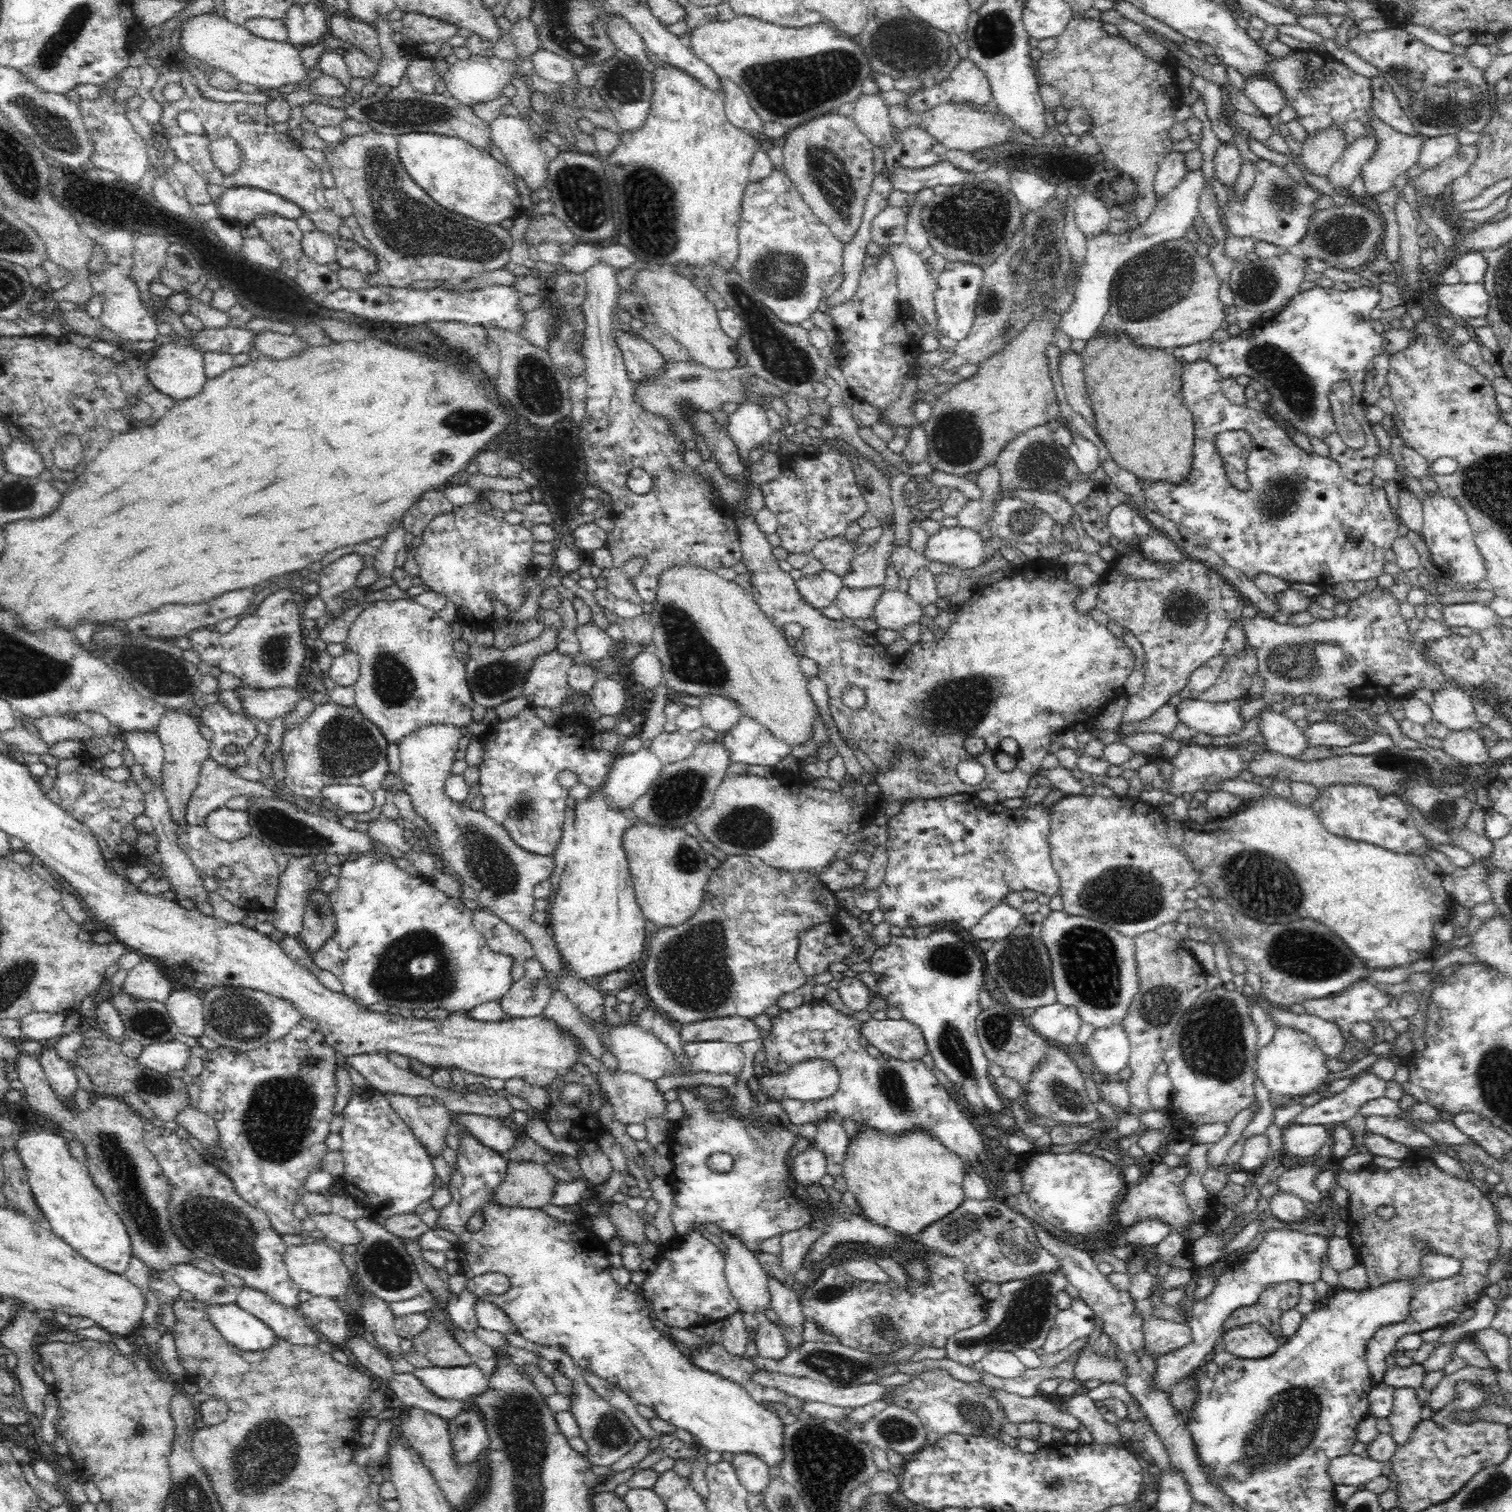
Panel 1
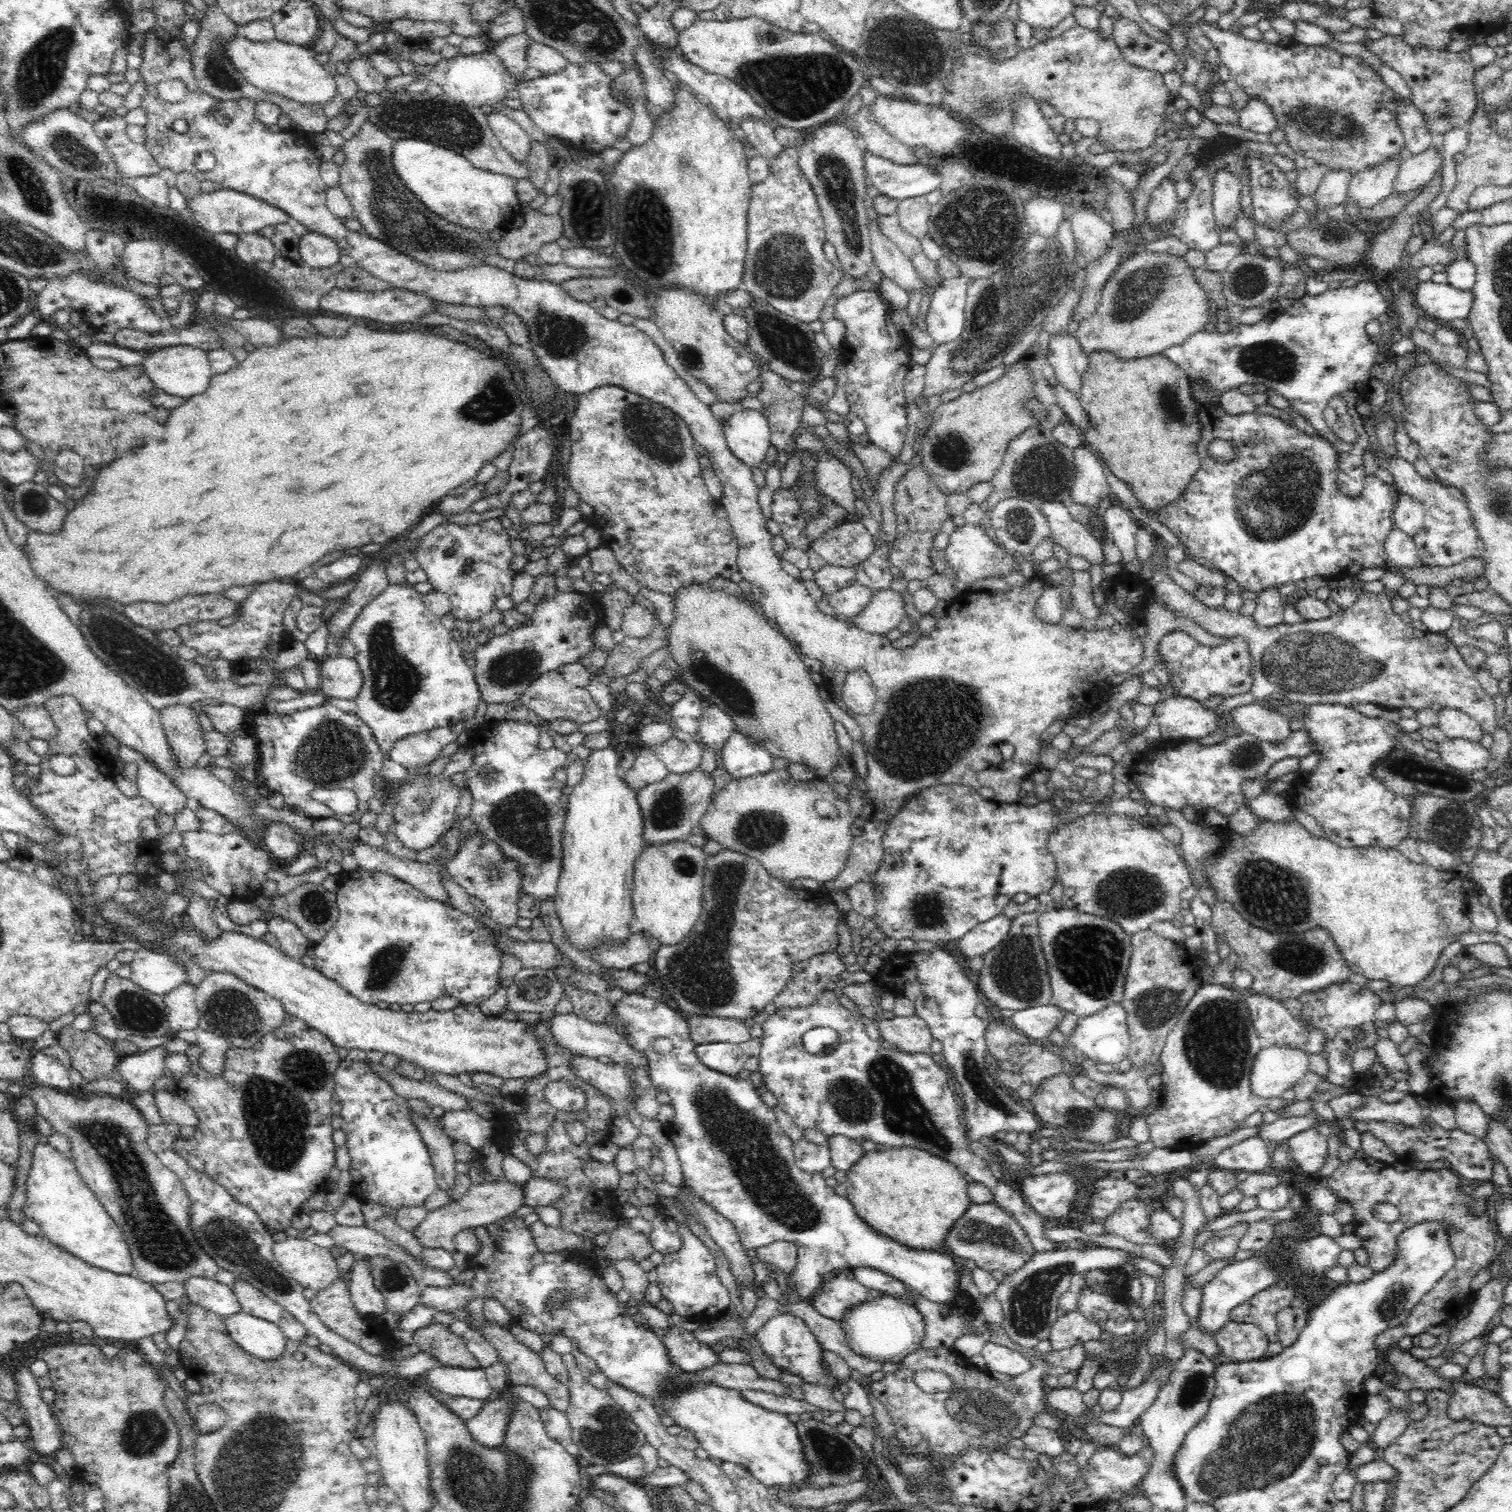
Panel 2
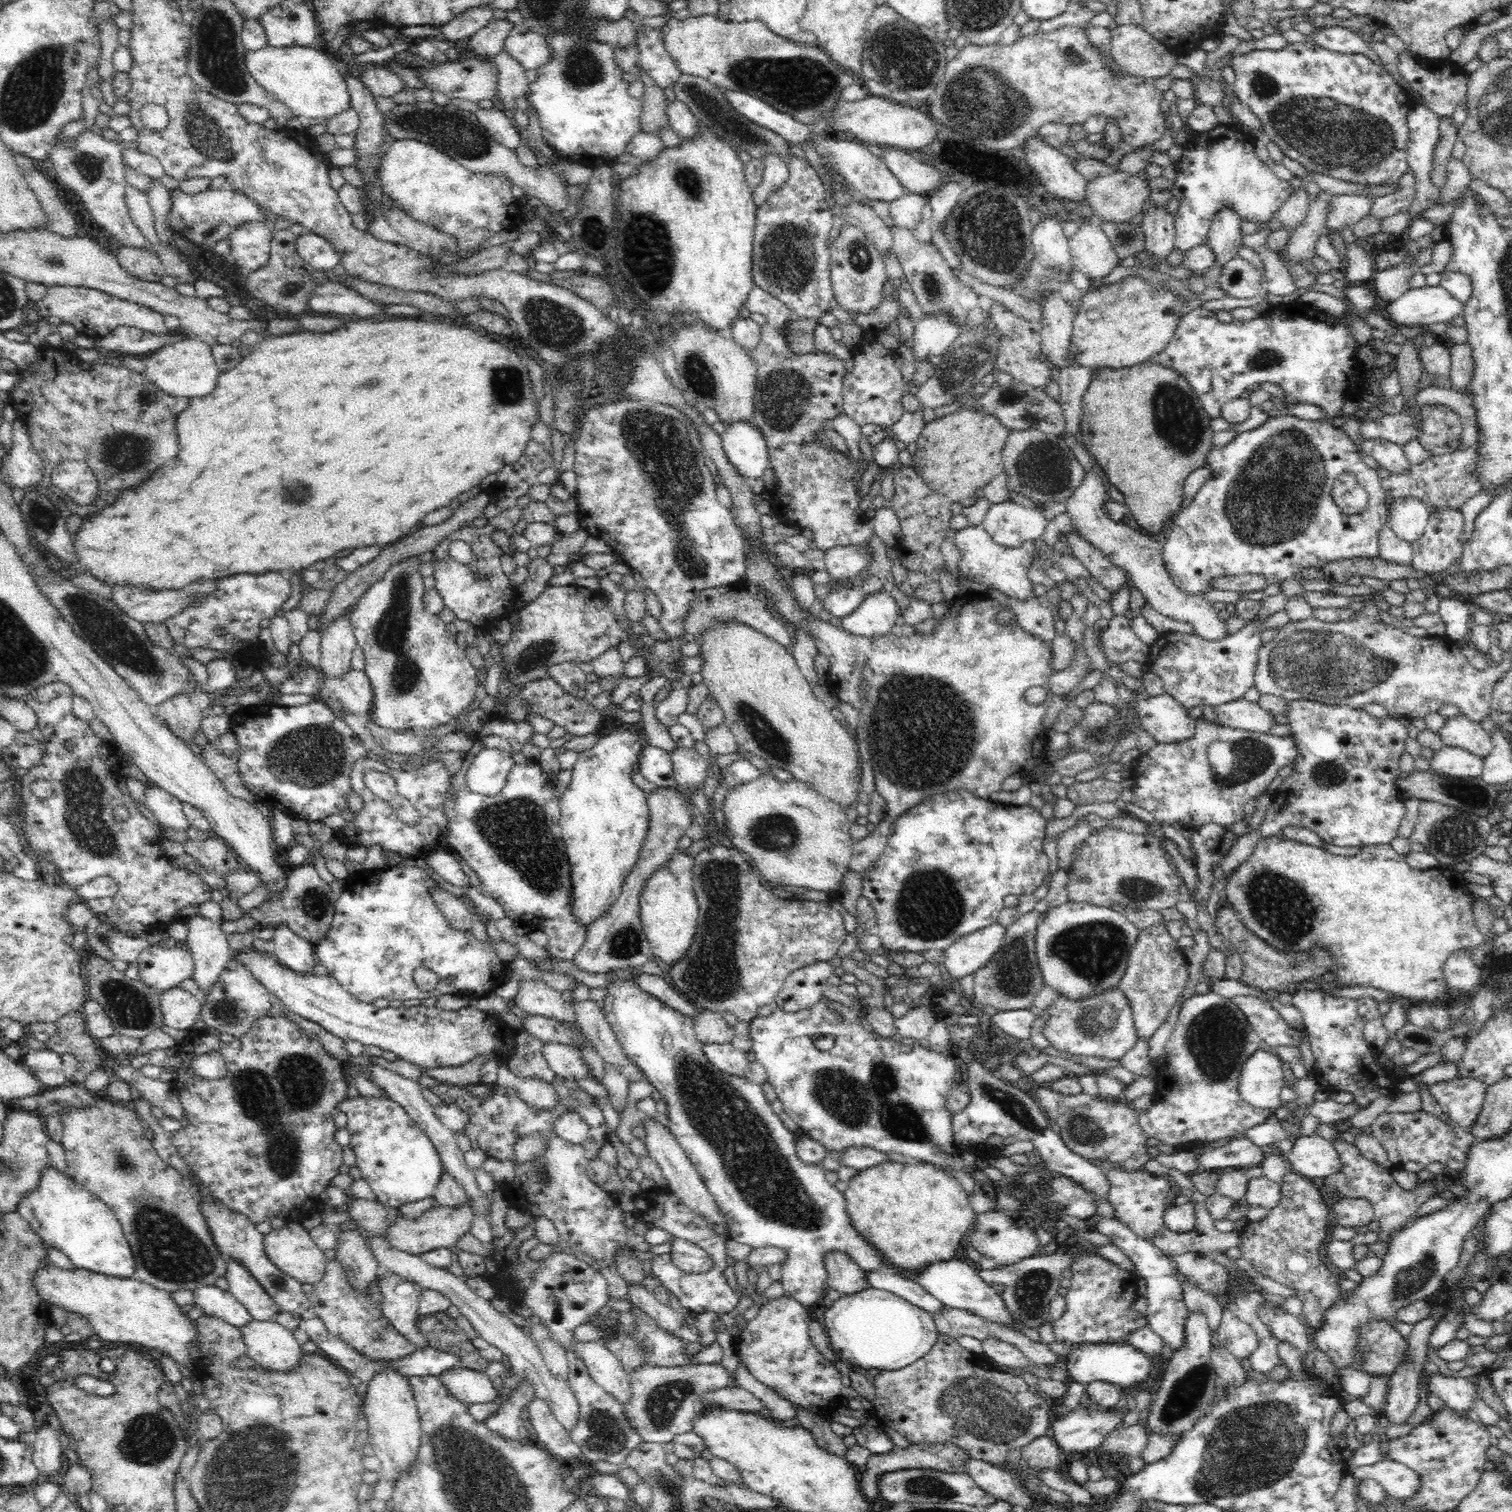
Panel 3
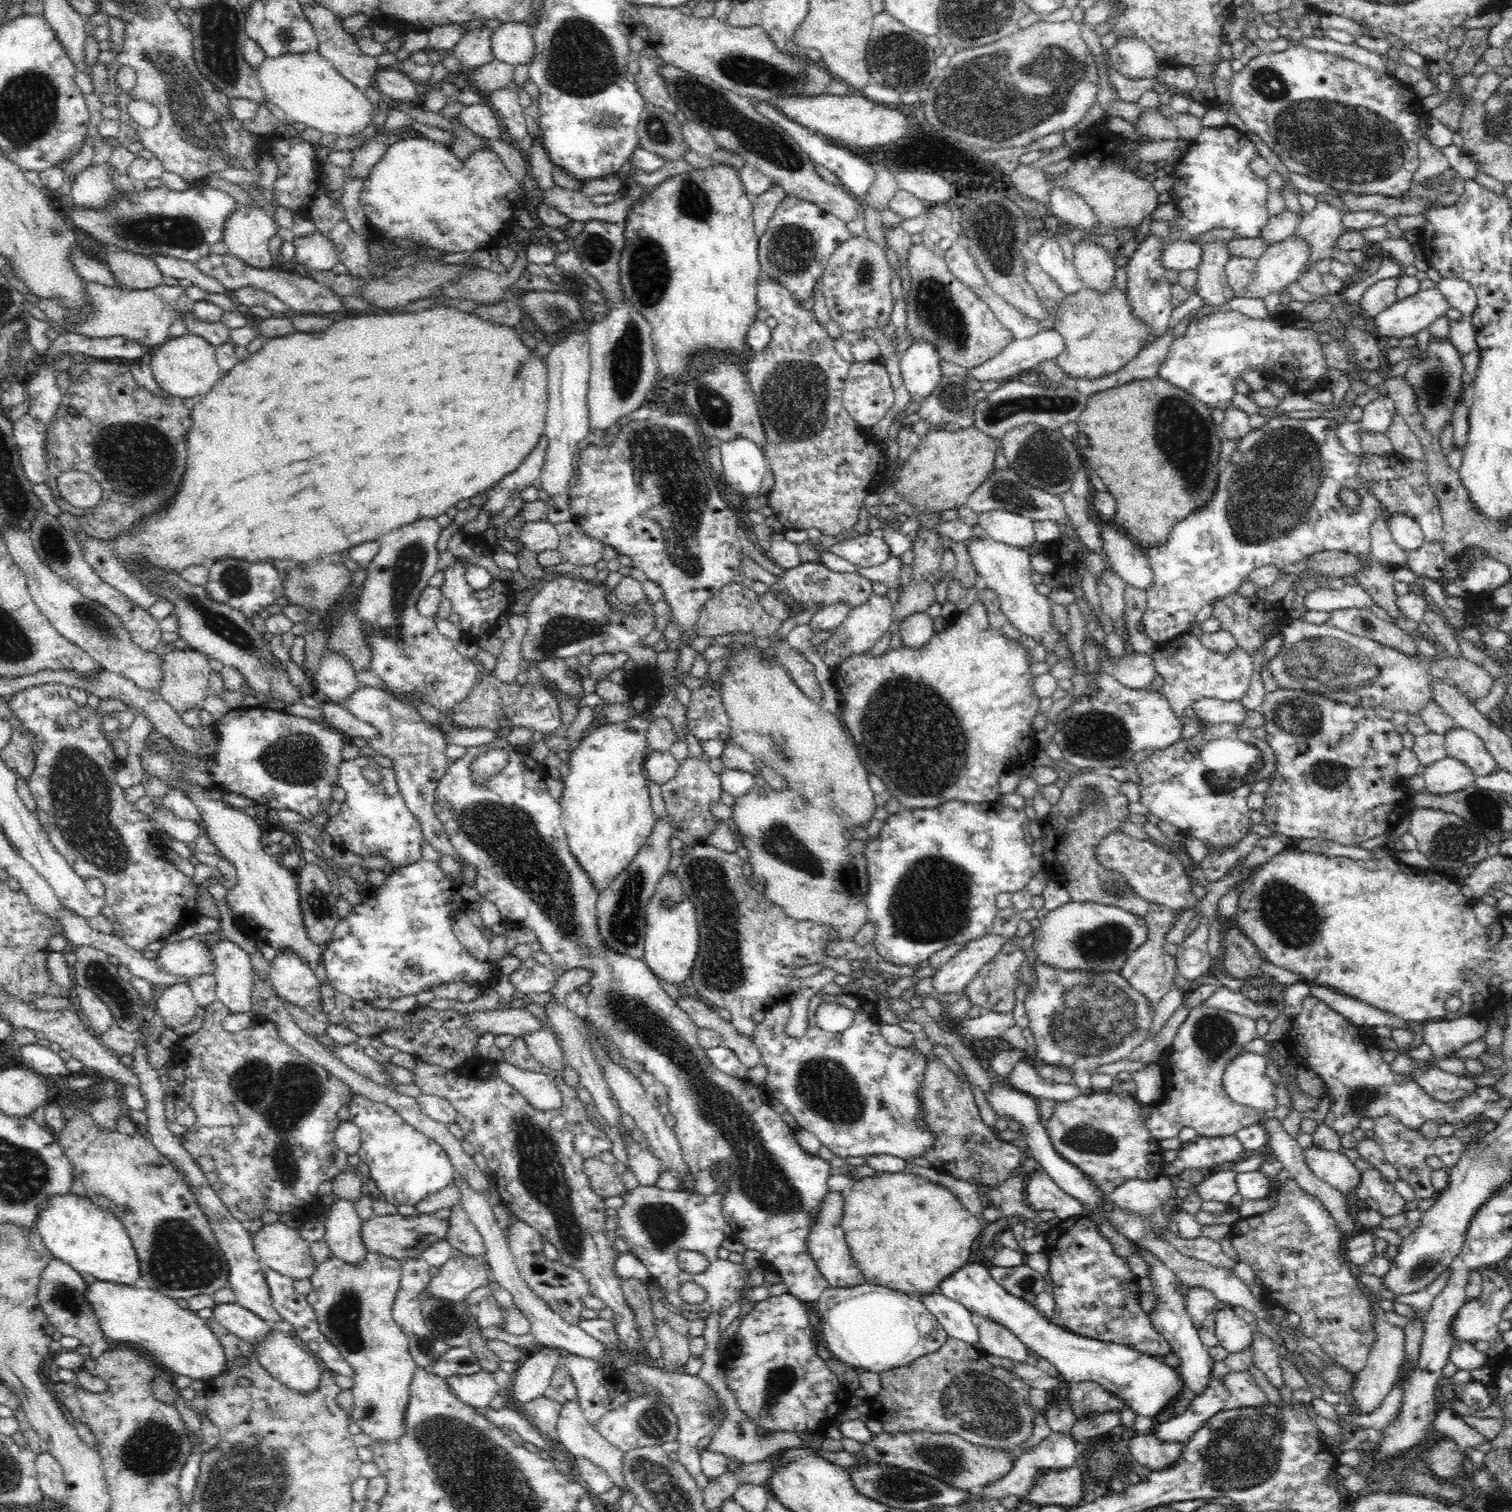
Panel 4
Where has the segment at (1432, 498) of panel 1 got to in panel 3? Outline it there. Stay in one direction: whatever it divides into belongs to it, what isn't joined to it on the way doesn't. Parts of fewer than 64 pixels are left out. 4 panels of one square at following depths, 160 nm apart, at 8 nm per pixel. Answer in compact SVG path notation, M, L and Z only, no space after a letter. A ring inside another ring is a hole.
M1368 439L1362 445L1362 451L1376 459L1381 468L1392 474L1404 474L1410 470L1403 448L1382 439ZM1450 508L1429 516L1422 536L1411 544L1411 565L1417 571L1442 573L1452 566L1452 562L1461 562L1464 543L1460 536L1466 524L1460 509Z

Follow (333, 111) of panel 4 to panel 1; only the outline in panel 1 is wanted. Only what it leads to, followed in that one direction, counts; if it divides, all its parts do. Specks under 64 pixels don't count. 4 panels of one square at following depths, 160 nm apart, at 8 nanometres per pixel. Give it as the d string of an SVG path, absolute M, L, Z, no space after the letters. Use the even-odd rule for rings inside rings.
M203 13L186 19L179 26L180 45L188 55L229 72L239 83L253 84L264 88L280 88L286 84L303 82L308 73L300 55L300 47L288 42L264 40L251 34L245 25L236 25L216 13Z

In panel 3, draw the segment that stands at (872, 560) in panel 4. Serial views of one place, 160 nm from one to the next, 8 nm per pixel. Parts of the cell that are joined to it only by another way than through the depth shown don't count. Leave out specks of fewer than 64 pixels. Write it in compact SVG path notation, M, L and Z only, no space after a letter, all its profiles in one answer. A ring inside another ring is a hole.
M834 546L825 553L825 568L836 580L852 578L859 575L863 568L868 568L871 556L870 546Z

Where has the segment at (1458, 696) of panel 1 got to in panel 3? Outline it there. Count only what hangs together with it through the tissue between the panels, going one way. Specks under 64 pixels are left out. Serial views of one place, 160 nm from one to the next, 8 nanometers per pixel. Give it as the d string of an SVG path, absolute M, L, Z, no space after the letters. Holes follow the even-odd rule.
M1456 715L1447 719L1437 733L1445 745L1466 749L1478 757L1486 758L1494 748L1493 739L1488 731L1466 715Z

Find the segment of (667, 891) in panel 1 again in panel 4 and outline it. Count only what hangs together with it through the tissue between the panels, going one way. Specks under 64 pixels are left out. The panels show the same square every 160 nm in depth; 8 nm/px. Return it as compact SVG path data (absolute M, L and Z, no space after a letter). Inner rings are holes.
M676 871L664 874L646 910L647 934L645 935L644 962L652 972L670 984L687 985L693 962L699 951L699 922L697 911L684 891Z

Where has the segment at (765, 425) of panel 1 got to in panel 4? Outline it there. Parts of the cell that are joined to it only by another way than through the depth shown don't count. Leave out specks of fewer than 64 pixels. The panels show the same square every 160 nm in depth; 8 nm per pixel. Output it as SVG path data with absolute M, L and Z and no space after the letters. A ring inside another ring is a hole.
M736 438L723 442L719 450L723 474L730 489L740 493L743 500L748 498L747 495L760 493L763 478L769 472L763 448L752 440Z

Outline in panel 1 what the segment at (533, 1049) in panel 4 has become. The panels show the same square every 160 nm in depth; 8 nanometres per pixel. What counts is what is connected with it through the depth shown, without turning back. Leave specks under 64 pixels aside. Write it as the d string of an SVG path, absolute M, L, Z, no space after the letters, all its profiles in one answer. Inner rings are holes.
M602 1064L600 1070L599 1086L613 1105L614 1118L622 1124L644 1124L650 1118L663 1118L668 1101L664 1093L656 1087L656 1081L648 1081L640 1075L626 1073L622 1070L607 1070Z

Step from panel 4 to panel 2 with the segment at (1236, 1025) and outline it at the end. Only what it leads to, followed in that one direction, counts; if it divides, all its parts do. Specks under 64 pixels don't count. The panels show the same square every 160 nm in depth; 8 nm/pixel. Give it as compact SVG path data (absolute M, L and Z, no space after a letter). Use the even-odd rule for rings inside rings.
M1220 984L1200 986L1180 1014L1174 1030L1168 1034L1162 1050L1162 1101L1157 1104L1156 1110L1146 1116L1152 1144L1156 1148L1190 1151L1214 1138L1232 1134L1238 1122L1264 1109L1266 1100L1254 1095L1250 1089L1252 1064L1263 1047L1242 992Z

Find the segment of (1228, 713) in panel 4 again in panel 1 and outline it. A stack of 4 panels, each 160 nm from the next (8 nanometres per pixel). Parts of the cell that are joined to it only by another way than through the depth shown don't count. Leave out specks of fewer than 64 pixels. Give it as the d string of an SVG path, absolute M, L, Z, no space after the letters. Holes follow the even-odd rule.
M1265 707L1261 714L1258 736L1265 740L1268 751L1284 756L1300 756L1308 746L1308 737L1301 728L1294 725L1294 721L1279 712L1279 708Z

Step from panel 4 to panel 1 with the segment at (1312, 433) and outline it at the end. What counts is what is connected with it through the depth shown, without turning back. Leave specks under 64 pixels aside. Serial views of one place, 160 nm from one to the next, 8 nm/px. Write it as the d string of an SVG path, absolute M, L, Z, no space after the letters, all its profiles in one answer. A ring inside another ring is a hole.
M1206 360L1186 363L1182 373L1184 407L1192 413L1195 425L1194 460L1188 476L1180 483L1146 481L1138 479L1153 509L1175 524L1184 526L1200 537L1208 548L1218 553L1228 566L1234 567L1250 579L1259 574L1270 574L1289 584L1304 582L1322 588L1338 582L1362 582L1384 574L1386 553L1398 538L1401 521L1390 506L1387 492L1370 483L1360 486L1352 482L1332 458L1322 458L1306 453L1290 439L1270 415L1248 408L1245 404L1233 404L1221 392L1218 370ZM1244 433L1250 436L1252 448L1247 459L1247 475L1250 490L1238 490L1228 480L1224 460L1215 446L1220 435Z

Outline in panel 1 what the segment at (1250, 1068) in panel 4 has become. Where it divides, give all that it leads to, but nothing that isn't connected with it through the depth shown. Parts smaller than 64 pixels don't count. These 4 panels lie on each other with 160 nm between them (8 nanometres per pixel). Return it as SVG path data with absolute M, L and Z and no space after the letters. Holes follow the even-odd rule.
M1278 1025L1271 1042L1257 1052L1255 1072L1270 1093L1298 1099L1329 1084L1326 1076L1331 1072L1326 1067L1327 1058L1312 1036L1302 1030Z

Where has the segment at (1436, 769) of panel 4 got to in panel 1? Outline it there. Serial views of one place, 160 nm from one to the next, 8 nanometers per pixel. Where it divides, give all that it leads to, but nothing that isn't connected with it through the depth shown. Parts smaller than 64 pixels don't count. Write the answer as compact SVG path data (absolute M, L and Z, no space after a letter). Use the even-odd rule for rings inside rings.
M1460 729L1450 731L1442 739L1442 749L1452 758L1467 765L1482 765L1490 763L1490 749L1484 743L1484 737L1478 730Z

